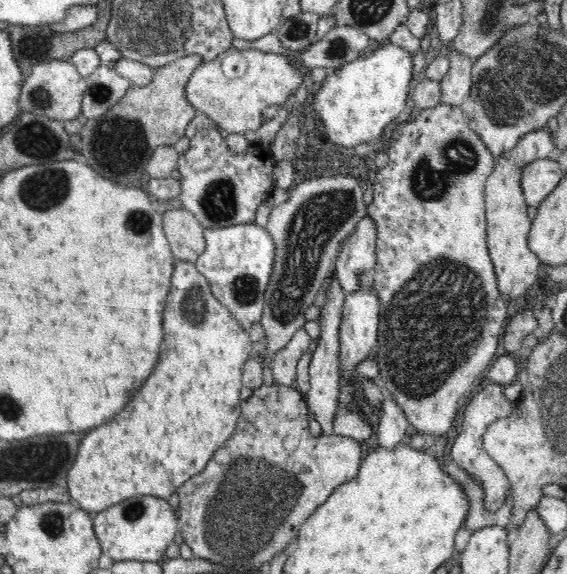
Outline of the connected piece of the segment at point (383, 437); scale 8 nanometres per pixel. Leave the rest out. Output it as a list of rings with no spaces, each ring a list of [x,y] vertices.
[[[386,398],[381,408],[382,416],[379,418],[378,429],[376,429],[378,446],[392,450],[406,438],[406,430],[410,428],[410,423],[400,407],[392,402],[392,398]]]

